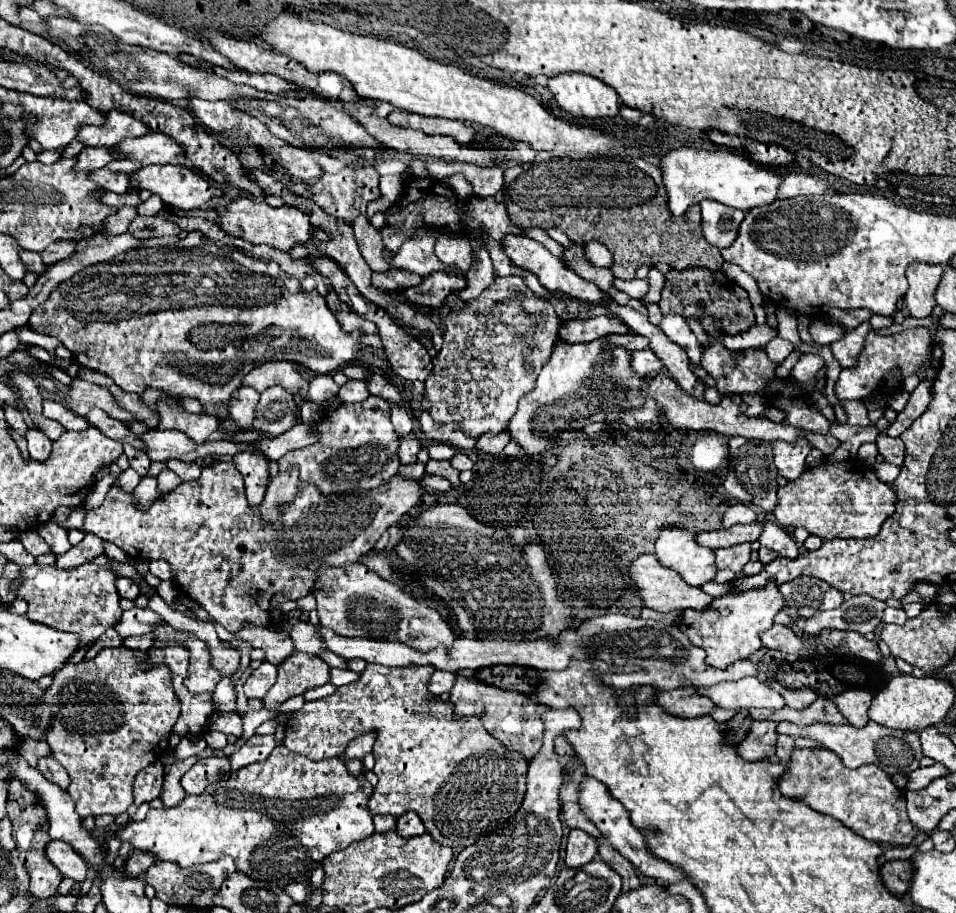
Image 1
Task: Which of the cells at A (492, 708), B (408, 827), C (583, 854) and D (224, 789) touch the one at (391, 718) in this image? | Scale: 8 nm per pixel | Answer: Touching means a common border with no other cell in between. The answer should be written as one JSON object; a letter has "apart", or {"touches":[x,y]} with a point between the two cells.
{"A":{"touches":[487,731]},"B":{"touches":[417,815]},"C":"apart","D":{"touches":[308,757]}}

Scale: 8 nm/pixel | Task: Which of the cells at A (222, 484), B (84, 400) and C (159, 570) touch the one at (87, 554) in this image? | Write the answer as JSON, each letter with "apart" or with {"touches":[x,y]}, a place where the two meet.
{"A":{"touches":[95,535]},"B":"apart","C":"apart"}

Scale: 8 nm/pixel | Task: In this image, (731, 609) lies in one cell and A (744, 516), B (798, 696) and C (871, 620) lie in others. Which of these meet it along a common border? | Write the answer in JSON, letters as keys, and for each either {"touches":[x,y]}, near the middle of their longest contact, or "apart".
{"A":"apart","B":"apart","C":{"touches":[776,613]}}

